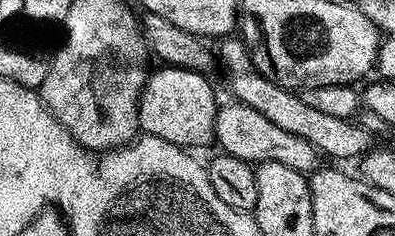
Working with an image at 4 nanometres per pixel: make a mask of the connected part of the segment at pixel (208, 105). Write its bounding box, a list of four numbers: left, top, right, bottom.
[139,65,219,148]

